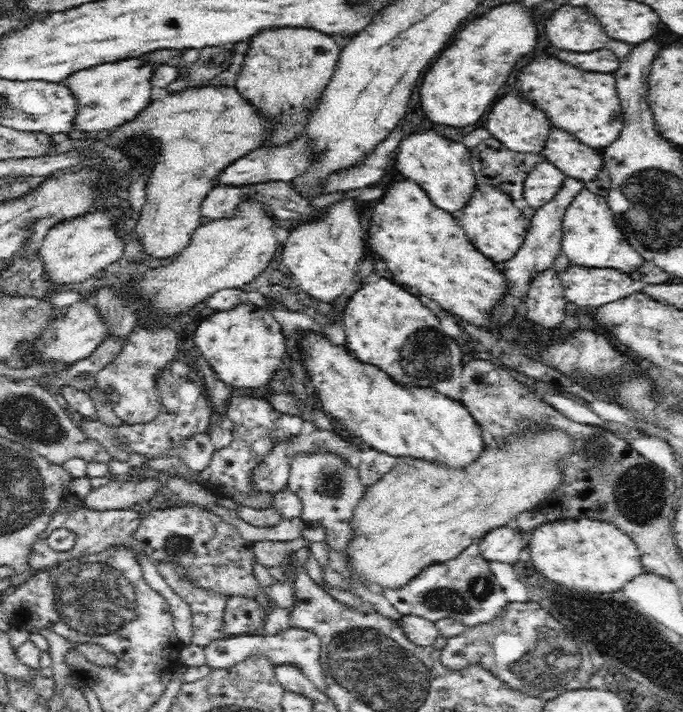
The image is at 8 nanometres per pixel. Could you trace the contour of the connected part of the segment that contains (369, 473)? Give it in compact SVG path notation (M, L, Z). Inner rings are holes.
M368 449L361 454L359 470L361 480L368 488L377 484L383 477L397 466L401 456L388 454L381 450Z

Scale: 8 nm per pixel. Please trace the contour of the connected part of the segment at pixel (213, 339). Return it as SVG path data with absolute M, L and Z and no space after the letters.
M240 304L238 308L228 310L228 312L209 313L202 324L196 328L196 332L192 336L192 344L194 344L194 352L206 360L208 366L216 374L215 377L228 390L246 390L246 388L265 390L267 389L266 384L276 374L276 370L280 366L280 356L284 352L284 340L282 340L280 330L280 326L270 316L270 312L258 310L248 304Z

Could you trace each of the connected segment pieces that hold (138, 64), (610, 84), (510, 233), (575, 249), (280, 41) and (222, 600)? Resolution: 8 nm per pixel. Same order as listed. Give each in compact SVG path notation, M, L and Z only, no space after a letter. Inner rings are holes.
M140 58L124 59L112 64L92 66L88 70L78 70L76 74L70 74L64 78L64 86L71 92L75 102L75 111L71 118L71 131L104 132L120 126L122 122L128 122L150 102L155 93L150 92L149 72L154 62Z
M538 54L518 70L516 84L520 92L518 96L540 108L554 128L564 130L590 148L602 151L618 138L622 130L620 98L612 74L594 74L580 70L570 62L560 62L554 56Z
M486 188L478 190L472 198L472 202L466 206L462 216L462 226L466 230L466 236L470 238L472 246L480 250L488 260L492 262L506 262L512 260L521 249L522 243L528 234L528 222L522 215L512 199L501 190Z
M582 189L570 201L564 211L562 224L562 252L568 256L572 264L584 266L584 268L606 268L612 266L630 274L638 270L644 264L644 258L632 250L632 246L626 242L626 238L620 234L620 230L614 224L612 211L606 206L606 197L596 195Z
M282 28L268 30L252 38L248 58L236 78L236 92L264 120L264 132L258 140L260 150L284 148L304 136L304 128L318 104L338 60L334 40L318 30Z
M162 559L155 562L160 574L176 593L178 593L190 608L192 622L192 642L206 647L224 639L225 615L229 596L224 591L212 587L203 587L197 579L190 577L190 571L182 563Z

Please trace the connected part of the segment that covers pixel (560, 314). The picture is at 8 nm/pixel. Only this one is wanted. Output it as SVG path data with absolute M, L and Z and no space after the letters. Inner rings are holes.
M546 272L530 288L524 318L544 332L556 330L566 318L566 298L562 296L562 286L552 272Z

